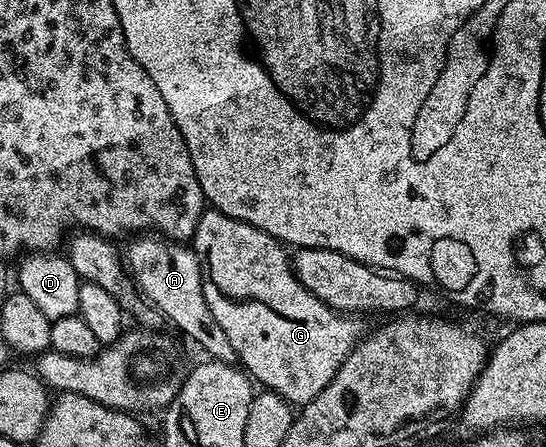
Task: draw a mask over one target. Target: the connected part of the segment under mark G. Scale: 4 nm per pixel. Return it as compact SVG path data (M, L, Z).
M214 209L204 210L203 216L197 221L193 250L202 271L205 305L209 307L209 313L213 313L217 325L221 325L225 337L229 337L229 345L233 345L242 370L256 384L263 383L259 385L266 390L276 391L292 405L313 401L313 397L317 397L317 393L321 393L321 389L333 381L345 357L349 357L349 353L363 338L364 320L334 311L313 297L313 293L309 293L309 289L295 279L293 259L288 248L269 233L245 221L237 221Z

